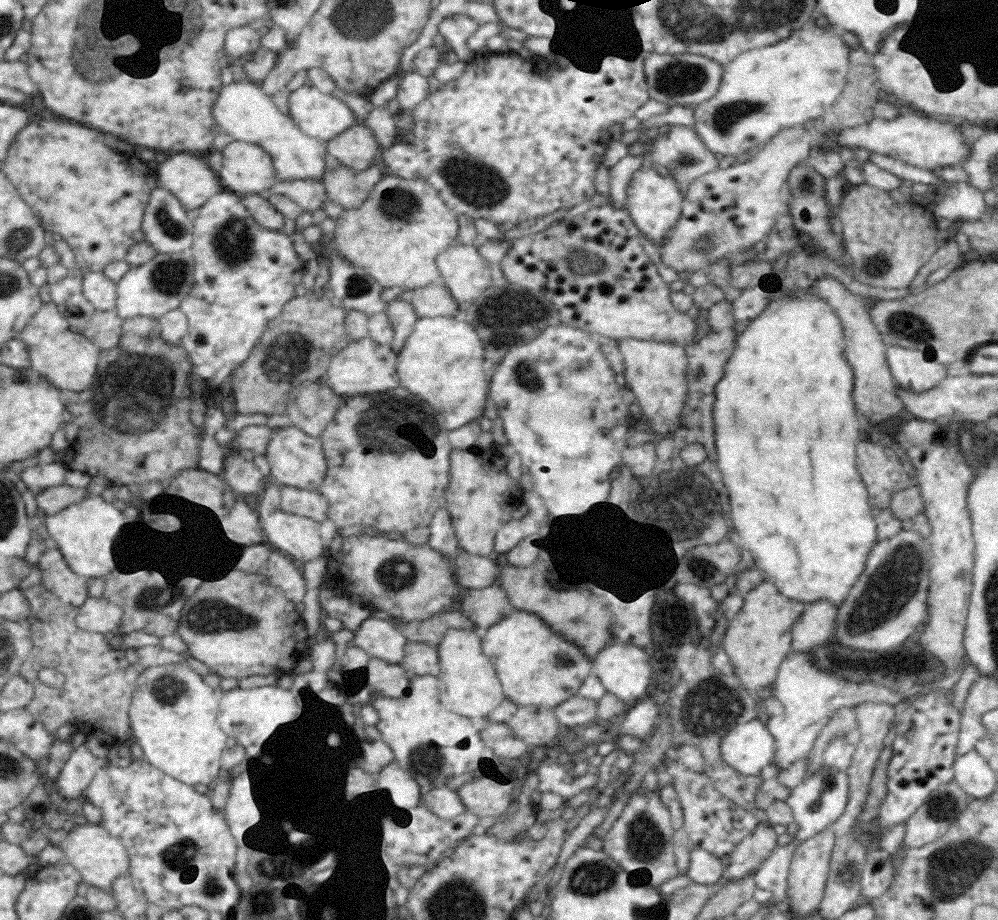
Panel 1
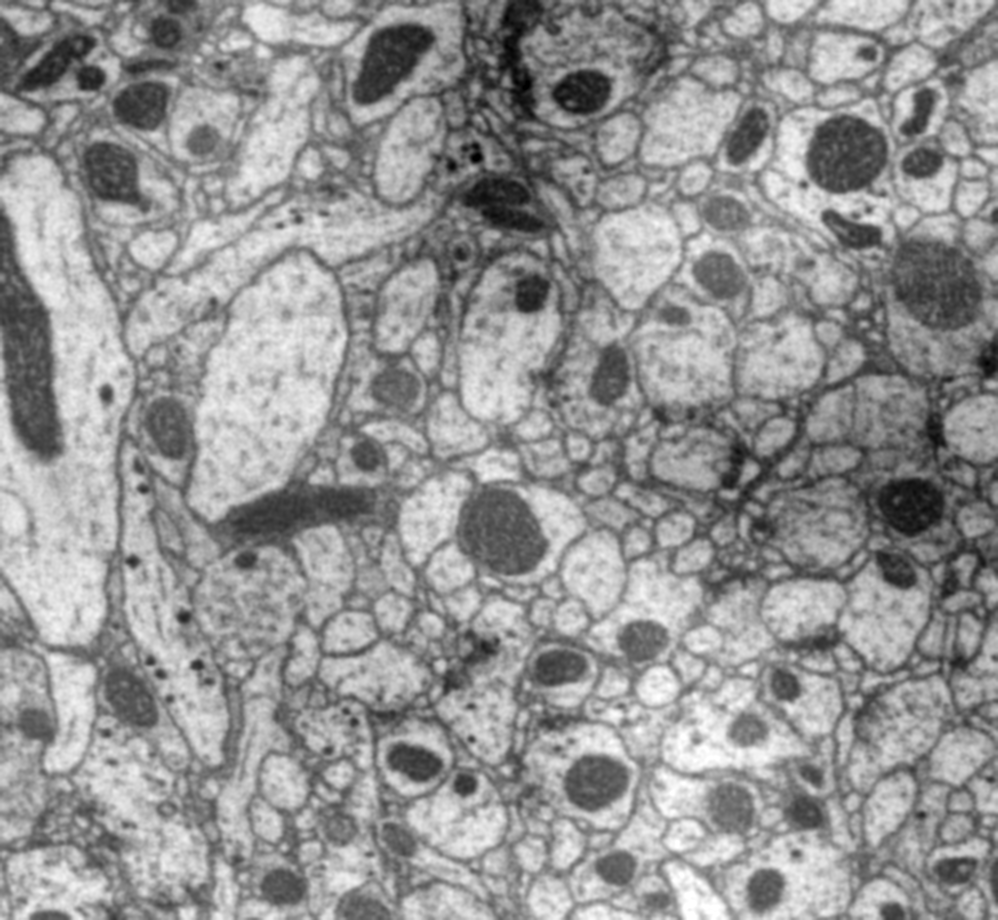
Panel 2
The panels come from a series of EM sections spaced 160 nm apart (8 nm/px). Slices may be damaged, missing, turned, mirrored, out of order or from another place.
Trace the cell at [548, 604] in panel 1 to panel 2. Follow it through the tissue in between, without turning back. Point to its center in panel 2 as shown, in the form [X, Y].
[544, 459]

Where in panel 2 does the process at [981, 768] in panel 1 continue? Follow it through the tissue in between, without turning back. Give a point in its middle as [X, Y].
[73, 679]

